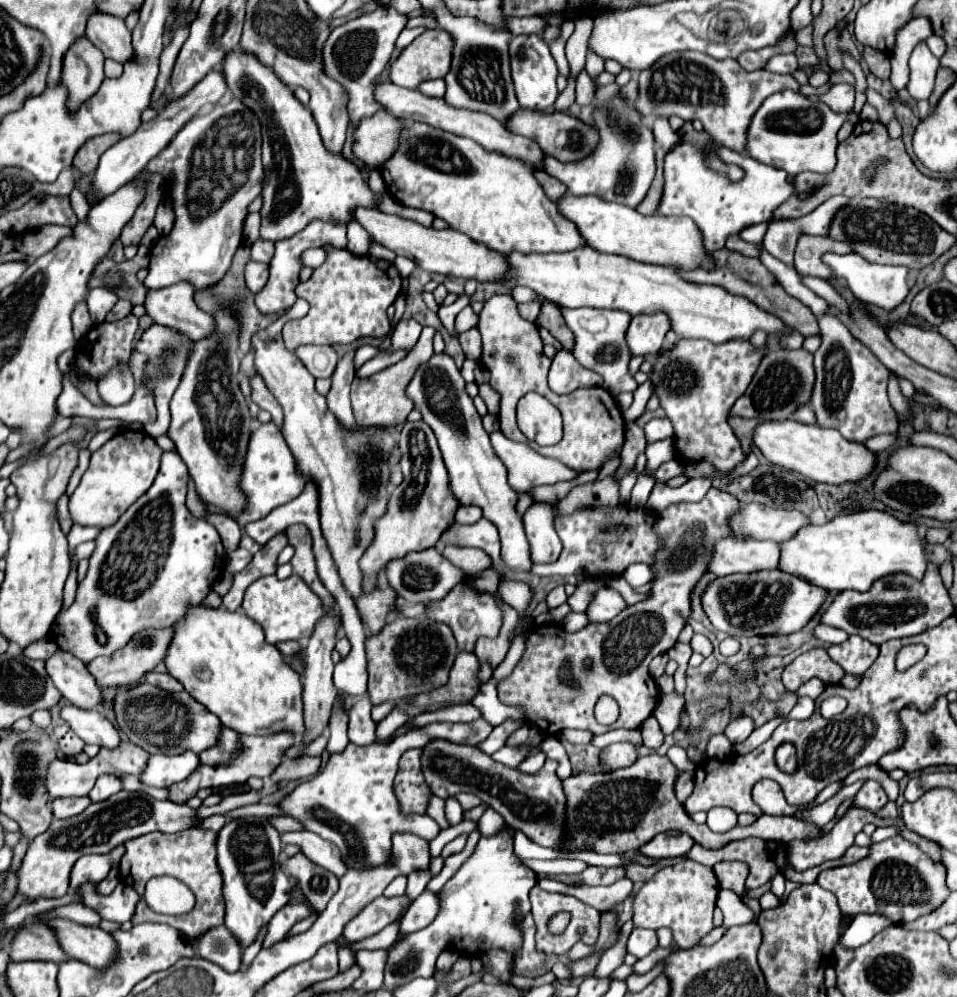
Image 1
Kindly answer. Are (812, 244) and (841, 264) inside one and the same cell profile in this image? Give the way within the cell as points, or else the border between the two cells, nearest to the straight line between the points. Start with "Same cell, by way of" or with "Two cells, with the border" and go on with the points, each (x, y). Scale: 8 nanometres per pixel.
Two cells, with the border (833, 274), (831, 268), (829, 268), (823, 262), (823, 256), (827, 254), (827, 252), (837, 254), (848, 254), (852, 252)

